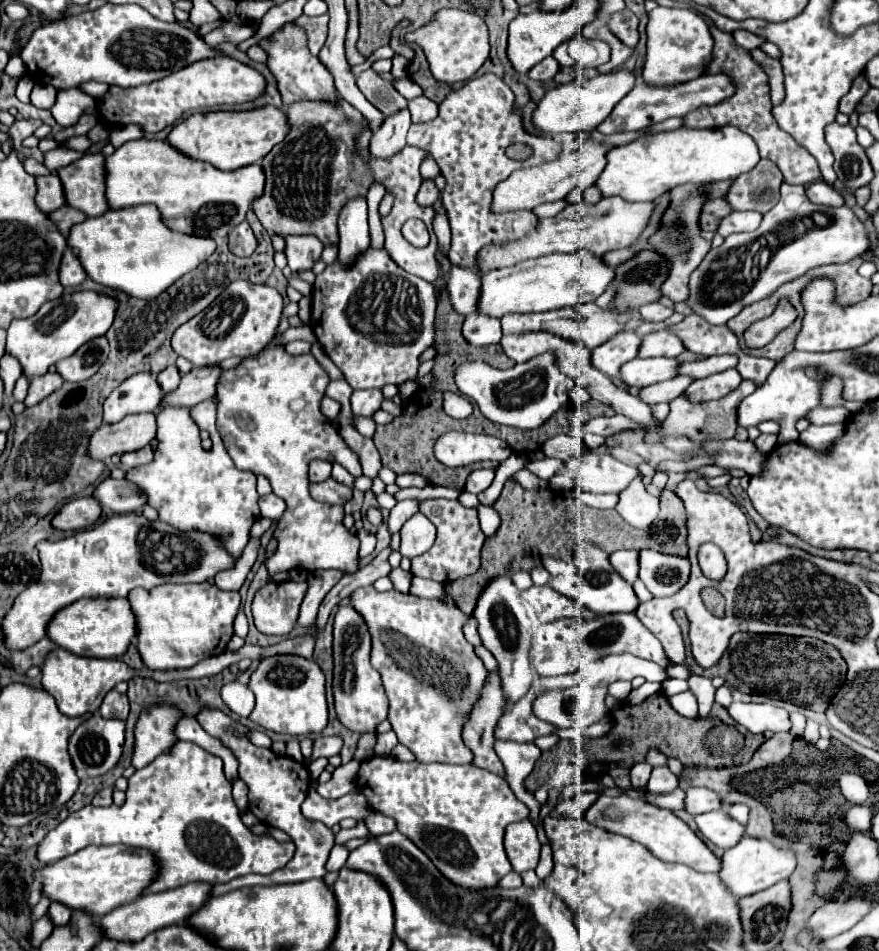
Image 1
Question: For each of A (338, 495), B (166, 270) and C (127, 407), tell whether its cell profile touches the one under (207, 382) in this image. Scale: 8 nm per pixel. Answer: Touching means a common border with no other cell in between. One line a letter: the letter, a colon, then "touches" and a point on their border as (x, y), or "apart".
A: apart
B: apart
C: touches (160, 404)

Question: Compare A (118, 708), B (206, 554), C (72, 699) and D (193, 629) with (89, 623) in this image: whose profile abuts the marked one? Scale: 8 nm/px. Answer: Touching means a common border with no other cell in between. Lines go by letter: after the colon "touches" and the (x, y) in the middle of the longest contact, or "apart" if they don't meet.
A: apart
B: touches (78, 600)
C: touches (85, 656)
D: touches (135, 617)

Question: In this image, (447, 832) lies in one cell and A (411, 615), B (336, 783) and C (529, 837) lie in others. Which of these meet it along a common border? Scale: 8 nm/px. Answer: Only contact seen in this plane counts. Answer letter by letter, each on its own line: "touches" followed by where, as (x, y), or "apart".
A: touches (441, 762)
B: touches (356, 774)
C: touches (503, 839)

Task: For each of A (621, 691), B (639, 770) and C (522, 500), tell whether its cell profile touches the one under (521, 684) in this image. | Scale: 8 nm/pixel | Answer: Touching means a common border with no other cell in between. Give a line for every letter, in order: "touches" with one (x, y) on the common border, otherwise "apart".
A: apart
B: apart
C: touches (484, 590)

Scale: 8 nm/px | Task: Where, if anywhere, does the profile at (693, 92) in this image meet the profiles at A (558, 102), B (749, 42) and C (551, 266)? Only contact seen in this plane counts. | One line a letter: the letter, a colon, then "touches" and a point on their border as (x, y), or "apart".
A: touches (617, 104)
B: apart
C: apart

